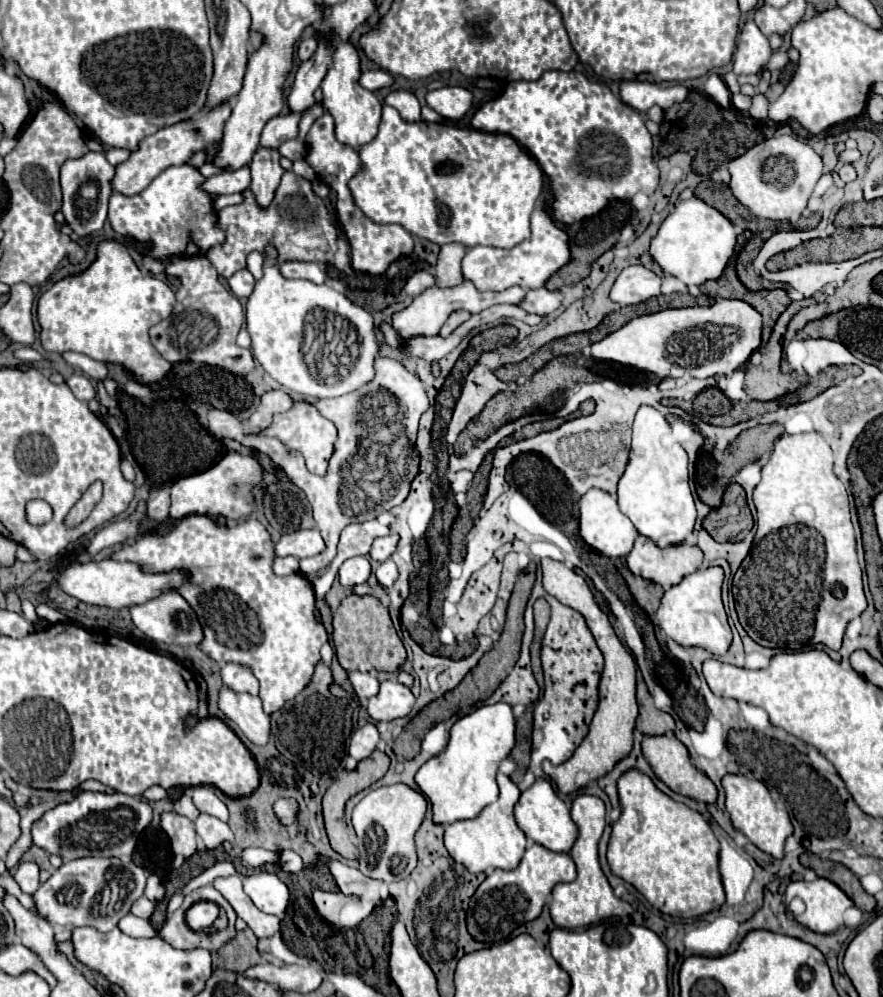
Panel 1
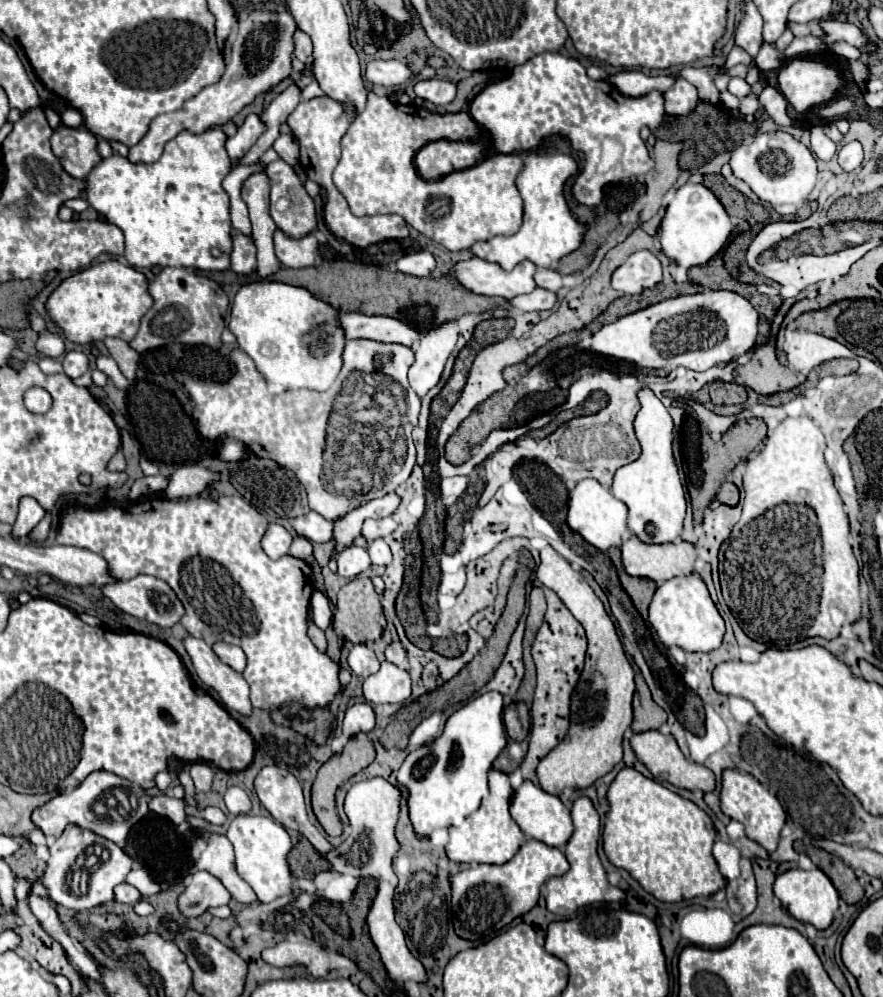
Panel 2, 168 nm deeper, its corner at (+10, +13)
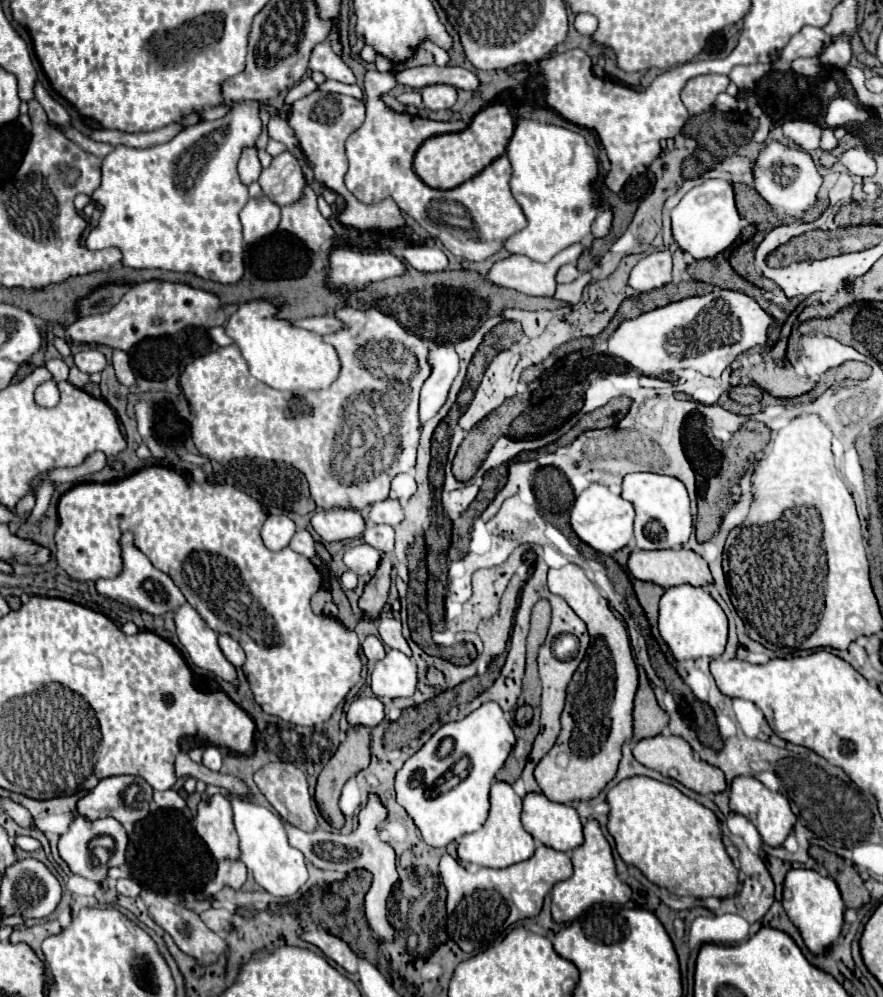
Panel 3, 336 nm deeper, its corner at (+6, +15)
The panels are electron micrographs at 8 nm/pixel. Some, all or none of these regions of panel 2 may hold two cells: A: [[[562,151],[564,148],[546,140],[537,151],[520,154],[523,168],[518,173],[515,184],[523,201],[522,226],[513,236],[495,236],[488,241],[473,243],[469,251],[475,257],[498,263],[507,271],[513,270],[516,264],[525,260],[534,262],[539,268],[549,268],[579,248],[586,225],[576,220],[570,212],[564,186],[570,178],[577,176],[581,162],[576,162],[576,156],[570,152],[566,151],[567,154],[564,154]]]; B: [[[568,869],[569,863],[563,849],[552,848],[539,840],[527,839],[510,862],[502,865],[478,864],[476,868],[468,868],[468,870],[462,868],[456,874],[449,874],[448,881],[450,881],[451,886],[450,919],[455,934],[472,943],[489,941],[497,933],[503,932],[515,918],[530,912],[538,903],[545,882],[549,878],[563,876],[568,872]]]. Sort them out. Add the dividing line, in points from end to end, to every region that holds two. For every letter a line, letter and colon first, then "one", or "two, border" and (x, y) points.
A: one
B: one

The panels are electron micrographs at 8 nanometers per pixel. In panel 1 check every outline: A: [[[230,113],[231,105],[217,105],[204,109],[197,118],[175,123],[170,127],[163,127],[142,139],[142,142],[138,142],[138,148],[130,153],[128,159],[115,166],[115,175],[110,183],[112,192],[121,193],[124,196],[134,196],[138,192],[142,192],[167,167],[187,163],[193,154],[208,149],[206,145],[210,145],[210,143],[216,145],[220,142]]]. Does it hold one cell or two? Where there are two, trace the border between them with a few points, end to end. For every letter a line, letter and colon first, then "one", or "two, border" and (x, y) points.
A: one

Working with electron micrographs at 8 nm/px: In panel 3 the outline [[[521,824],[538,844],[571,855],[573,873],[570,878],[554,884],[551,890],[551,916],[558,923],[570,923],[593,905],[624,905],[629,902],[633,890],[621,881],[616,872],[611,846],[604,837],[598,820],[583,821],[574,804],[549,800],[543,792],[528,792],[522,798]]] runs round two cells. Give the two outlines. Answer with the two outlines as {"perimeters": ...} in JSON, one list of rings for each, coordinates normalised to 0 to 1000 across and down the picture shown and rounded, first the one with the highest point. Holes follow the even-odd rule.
{"perimeters":[[[[614,793],[598,794],[591,800],[590,826],[609,847],[616,847],[634,855],[646,857],[647,853],[661,844],[660,825],[650,806],[625,804]]],[[[677,822],[660,823],[660,847],[647,853],[649,876],[646,881],[627,887],[624,893],[624,919],[632,926],[646,926],[672,908],[707,908],[712,905],[717,893],[710,885],[703,884],[698,875],[692,849],[684,840]]]]}

